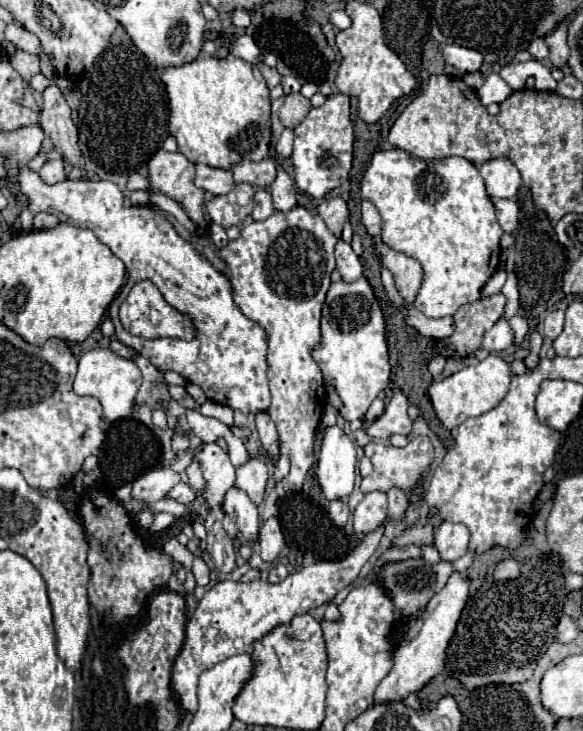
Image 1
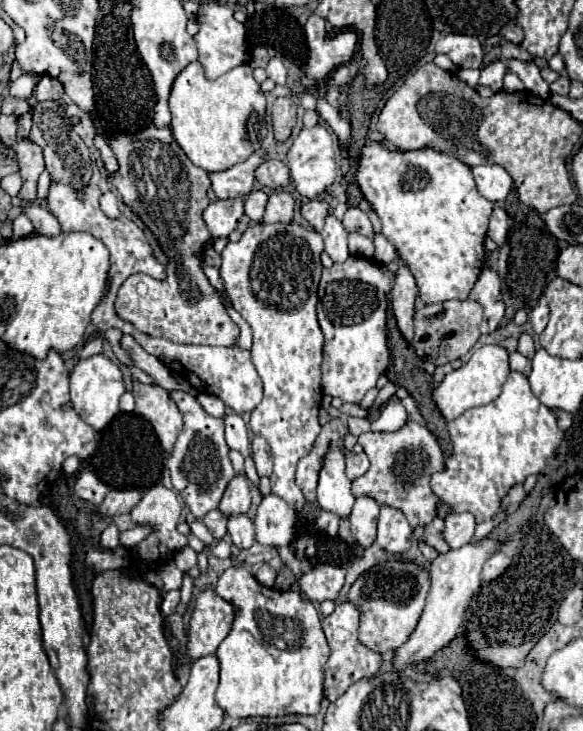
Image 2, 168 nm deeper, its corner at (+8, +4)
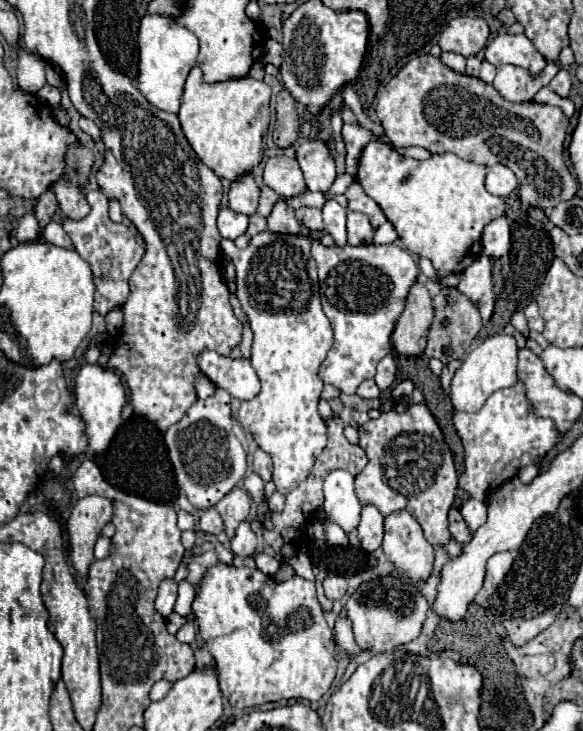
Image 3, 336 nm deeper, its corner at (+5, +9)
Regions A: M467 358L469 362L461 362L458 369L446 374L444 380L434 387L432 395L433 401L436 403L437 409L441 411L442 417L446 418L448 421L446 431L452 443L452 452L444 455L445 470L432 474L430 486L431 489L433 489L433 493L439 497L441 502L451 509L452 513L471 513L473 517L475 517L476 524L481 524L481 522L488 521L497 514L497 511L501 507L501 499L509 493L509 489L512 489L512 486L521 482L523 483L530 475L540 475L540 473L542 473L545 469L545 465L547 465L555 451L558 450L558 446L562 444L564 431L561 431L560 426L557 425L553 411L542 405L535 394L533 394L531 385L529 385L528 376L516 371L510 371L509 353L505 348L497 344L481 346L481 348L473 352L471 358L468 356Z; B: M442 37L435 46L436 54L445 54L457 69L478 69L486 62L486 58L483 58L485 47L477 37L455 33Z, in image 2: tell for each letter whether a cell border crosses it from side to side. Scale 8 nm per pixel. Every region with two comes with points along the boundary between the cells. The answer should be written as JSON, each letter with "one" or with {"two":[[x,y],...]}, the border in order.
{"A":{"two":[[510,371],[496,398],[482,405],[466,409],[455,419],[448,421]]},"B":"one"}

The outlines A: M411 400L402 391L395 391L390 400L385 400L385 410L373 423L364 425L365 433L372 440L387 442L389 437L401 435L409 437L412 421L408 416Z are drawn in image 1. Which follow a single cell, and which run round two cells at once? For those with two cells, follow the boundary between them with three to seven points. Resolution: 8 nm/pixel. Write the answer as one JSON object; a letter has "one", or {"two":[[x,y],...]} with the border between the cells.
{"A":"one"}

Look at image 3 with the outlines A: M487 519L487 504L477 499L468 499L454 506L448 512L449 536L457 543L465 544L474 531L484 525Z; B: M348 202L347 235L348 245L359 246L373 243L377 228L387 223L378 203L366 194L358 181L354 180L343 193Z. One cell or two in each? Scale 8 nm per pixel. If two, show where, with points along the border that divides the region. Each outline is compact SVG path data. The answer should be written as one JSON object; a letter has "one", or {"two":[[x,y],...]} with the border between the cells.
{"A":{"two":[[459,507],[460,515],[471,534]]},"B":{"two":[[347,210],[363,212],[376,228]]}}

